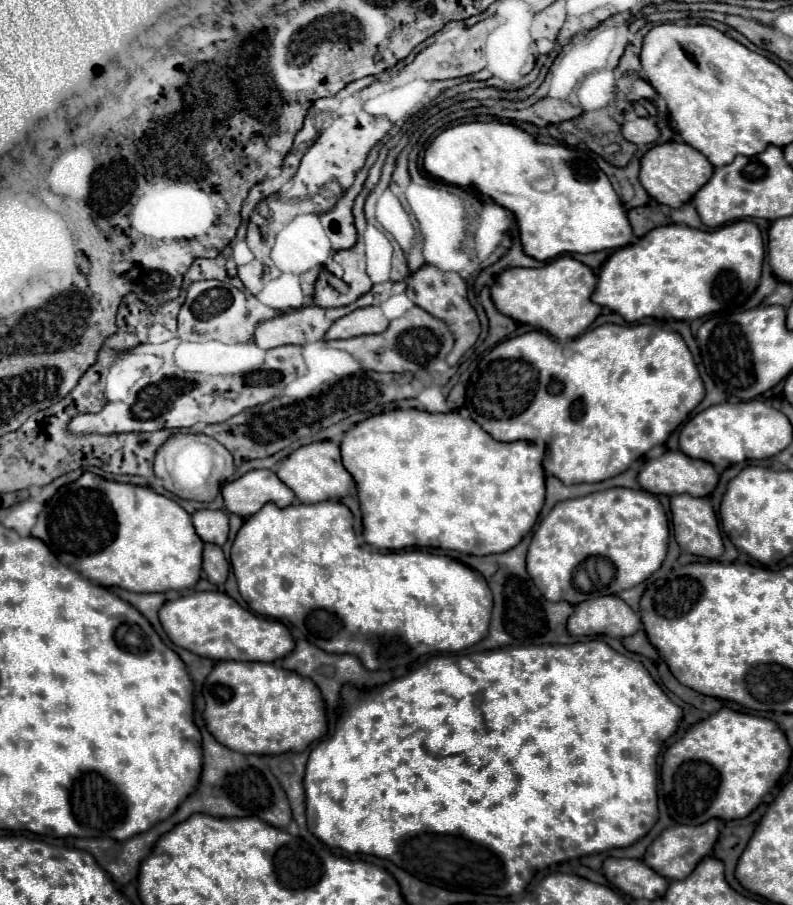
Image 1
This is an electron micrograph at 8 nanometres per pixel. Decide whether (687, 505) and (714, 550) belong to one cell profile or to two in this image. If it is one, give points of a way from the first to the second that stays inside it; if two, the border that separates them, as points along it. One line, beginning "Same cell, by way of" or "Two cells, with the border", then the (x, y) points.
Same cell, by way of (713, 525)

